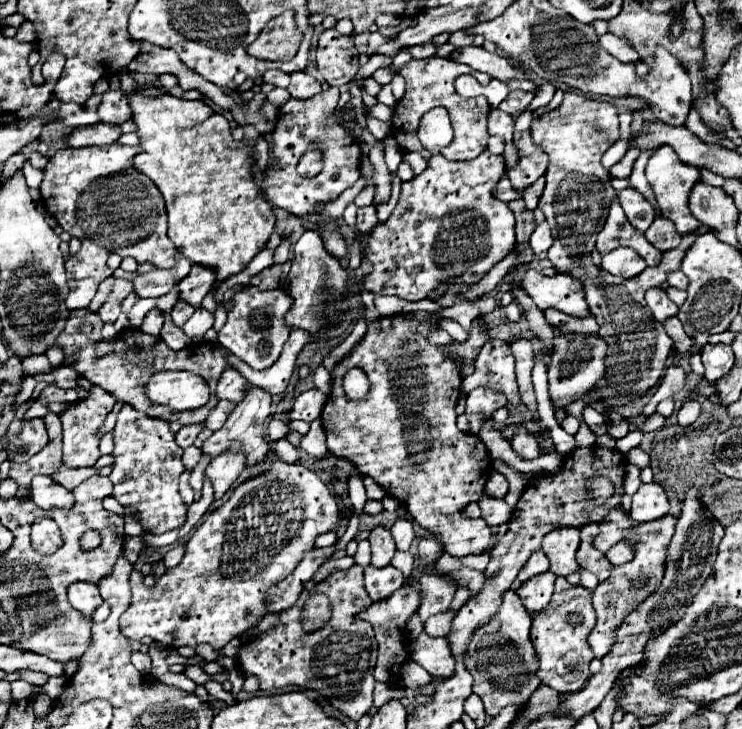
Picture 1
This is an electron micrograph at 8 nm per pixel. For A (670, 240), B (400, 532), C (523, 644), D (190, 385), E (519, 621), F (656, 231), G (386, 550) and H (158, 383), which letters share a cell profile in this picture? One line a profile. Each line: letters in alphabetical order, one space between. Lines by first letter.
A F
B
C E
D H
G

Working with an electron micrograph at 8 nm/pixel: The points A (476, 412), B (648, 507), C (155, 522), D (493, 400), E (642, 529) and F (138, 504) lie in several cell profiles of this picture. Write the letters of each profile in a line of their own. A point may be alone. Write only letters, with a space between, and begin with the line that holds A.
A D
B
C F
E

